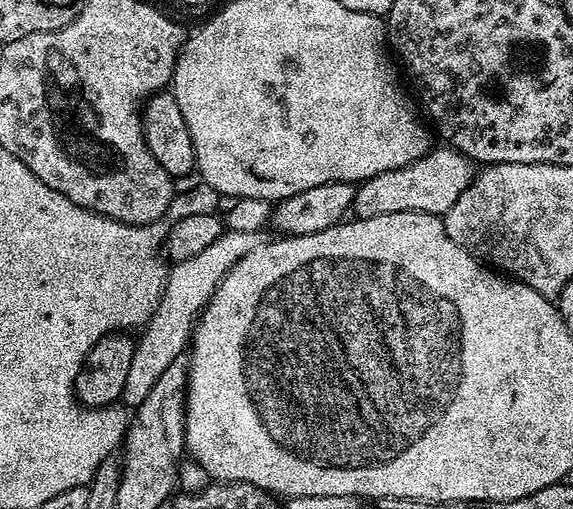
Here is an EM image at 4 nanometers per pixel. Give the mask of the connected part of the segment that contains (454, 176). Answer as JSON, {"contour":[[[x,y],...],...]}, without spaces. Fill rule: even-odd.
{"contour":[[[433,148],[426,156],[402,168],[382,172],[359,183],[356,186],[351,213],[356,218],[390,216],[390,212],[422,212],[442,216],[447,210],[454,208],[454,200],[458,200],[458,196],[466,192],[468,183],[474,177],[474,170],[471,170],[473,167],[469,159],[465,158],[459,150],[444,149]]]}

